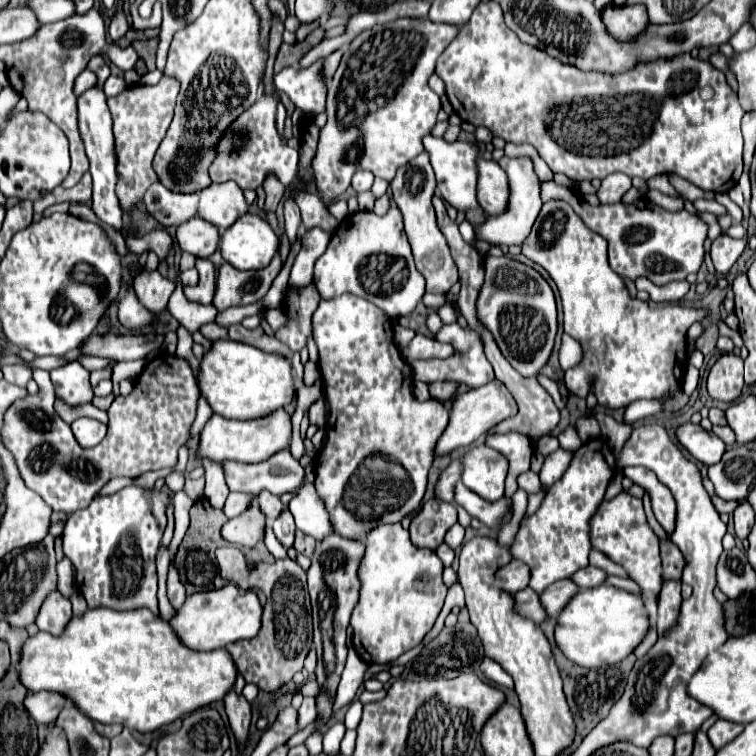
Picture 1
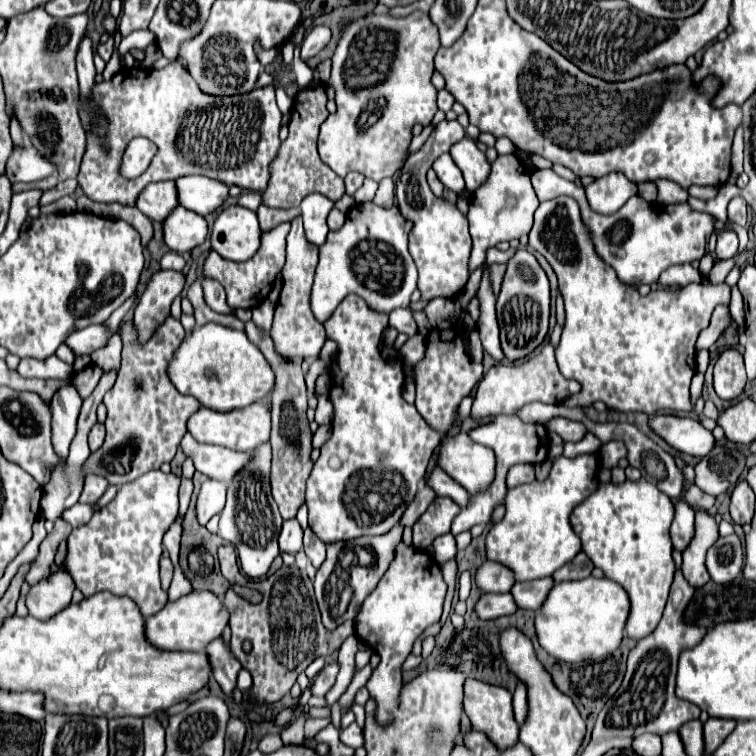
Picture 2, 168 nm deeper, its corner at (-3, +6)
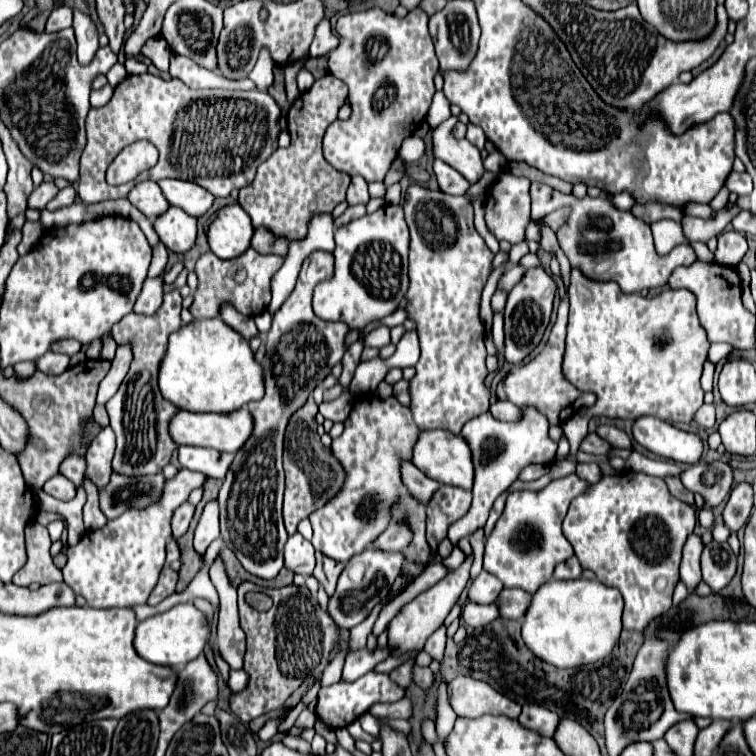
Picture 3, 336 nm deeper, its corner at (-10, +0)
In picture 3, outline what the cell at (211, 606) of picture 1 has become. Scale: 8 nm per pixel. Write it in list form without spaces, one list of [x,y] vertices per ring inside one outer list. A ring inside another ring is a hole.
[[[189,602],[177,604],[167,612],[155,614],[155,616],[139,622],[137,632],[135,632],[135,650],[147,662],[161,664],[161,666],[173,666],[179,670],[187,662],[195,660],[205,650],[209,636],[211,636],[211,628],[213,628],[213,624],[193,604],[189,604]]]

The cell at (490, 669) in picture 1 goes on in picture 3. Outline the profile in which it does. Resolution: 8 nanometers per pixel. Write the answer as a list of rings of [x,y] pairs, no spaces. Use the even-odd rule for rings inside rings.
[[[526,702],[522,707],[518,721],[523,728],[535,730],[537,734],[553,736],[553,732],[555,732],[555,724],[559,722],[557,718],[559,718],[559,716],[557,716],[555,712],[543,708],[541,704],[537,702],[529,704],[529,702]]]

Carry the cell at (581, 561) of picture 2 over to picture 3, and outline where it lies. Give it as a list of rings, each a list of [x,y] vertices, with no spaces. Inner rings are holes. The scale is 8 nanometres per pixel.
[[[573,556],[573,558],[569,558],[567,562],[563,562],[563,564],[559,564],[557,568],[555,568],[555,578],[557,580],[577,580],[577,578],[581,578],[581,574],[583,574],[583,568],[581,568],[581,564],[579,564],[579,560]]]

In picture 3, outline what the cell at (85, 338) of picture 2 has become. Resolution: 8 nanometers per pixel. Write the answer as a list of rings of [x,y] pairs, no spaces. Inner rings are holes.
[[[59,340],[59,342],[53,344],[51,350],[61,352],[61,354],[67,354],[67,356],[73,356],[73,354],[77,354],[77,352],[81,350],[81,346],[83,346],[83,344],[75,342],[75,340]]]

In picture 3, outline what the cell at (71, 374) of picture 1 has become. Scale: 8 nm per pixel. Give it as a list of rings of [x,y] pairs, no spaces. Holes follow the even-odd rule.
[[[69,454],[59,466],[59,474],[75,482],[75,486],[79,486],[79,482],[83,480],[83,472],[85,472],[85,458],[79,454]]]

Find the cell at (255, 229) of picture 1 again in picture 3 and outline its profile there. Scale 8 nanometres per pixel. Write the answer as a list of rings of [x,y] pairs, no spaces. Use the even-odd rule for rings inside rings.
[[[229,204],[219,210],[217,220],[209,226],[209,246],[223,260],[237,258],[251,248],[255,228],[251,226],[249,214],[239,204]]]

